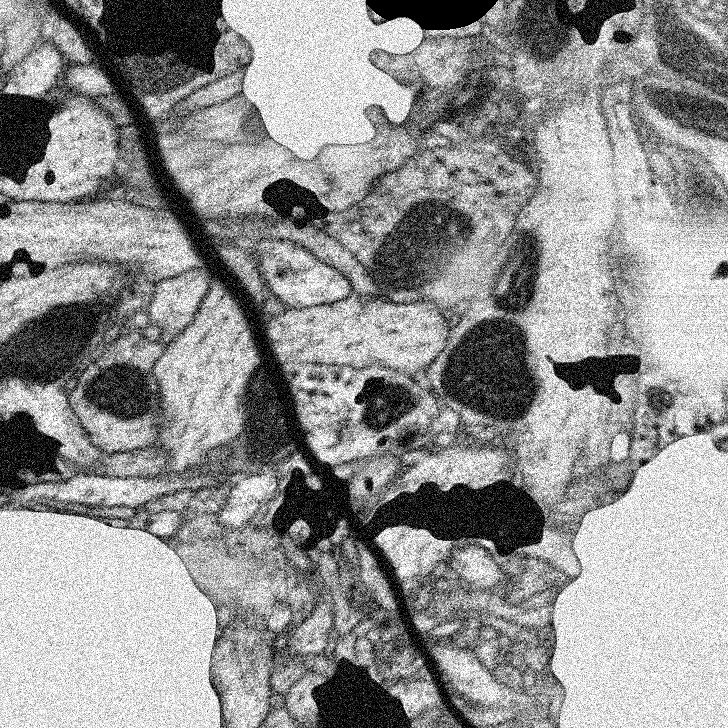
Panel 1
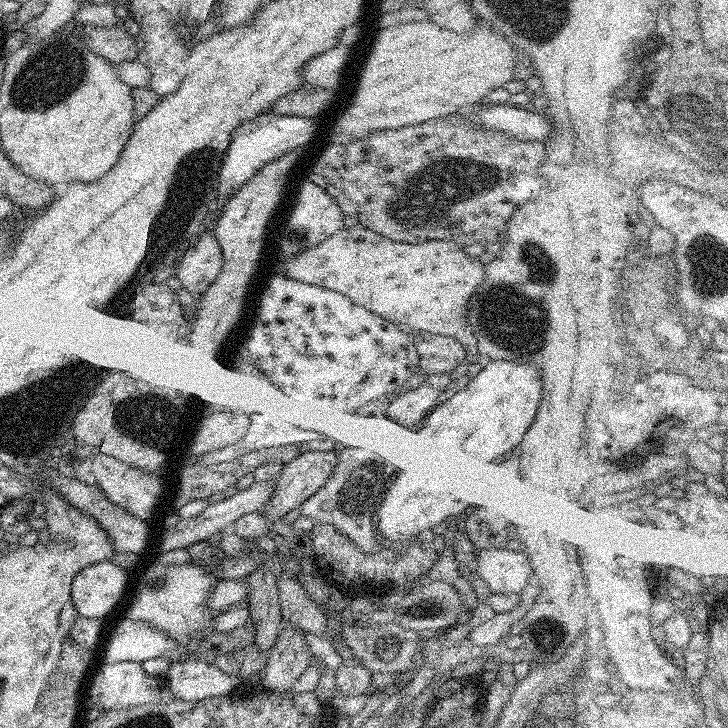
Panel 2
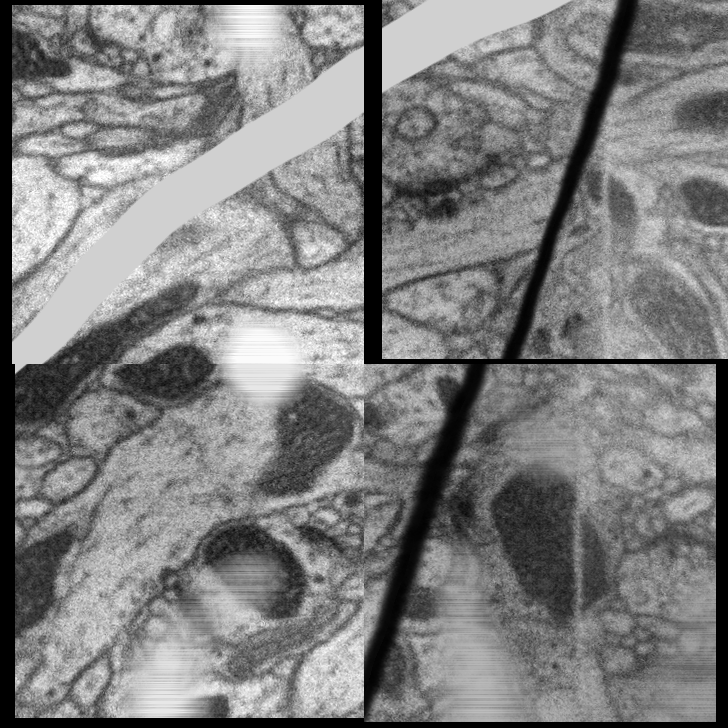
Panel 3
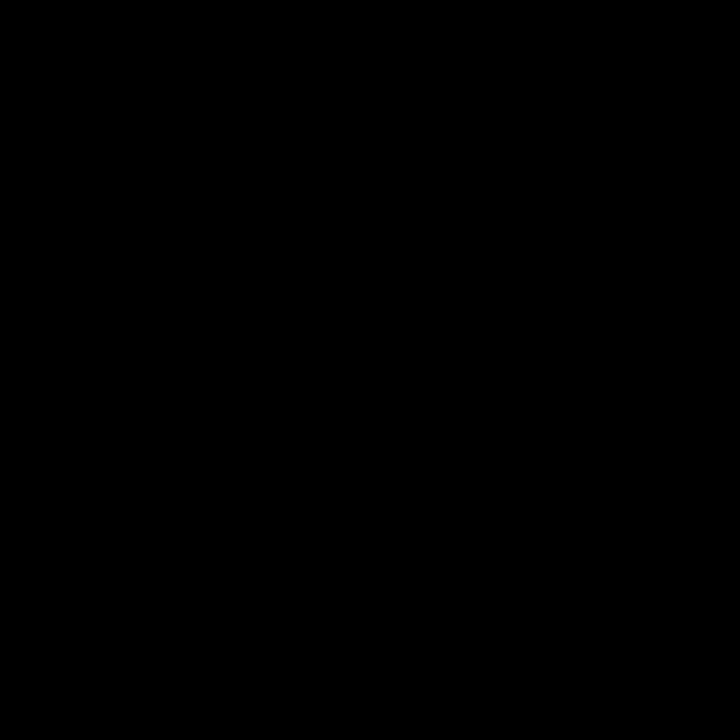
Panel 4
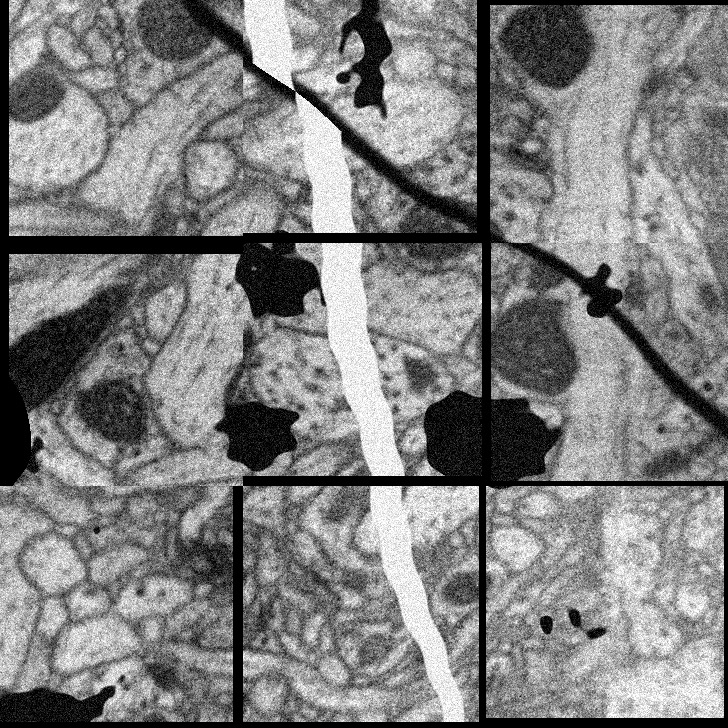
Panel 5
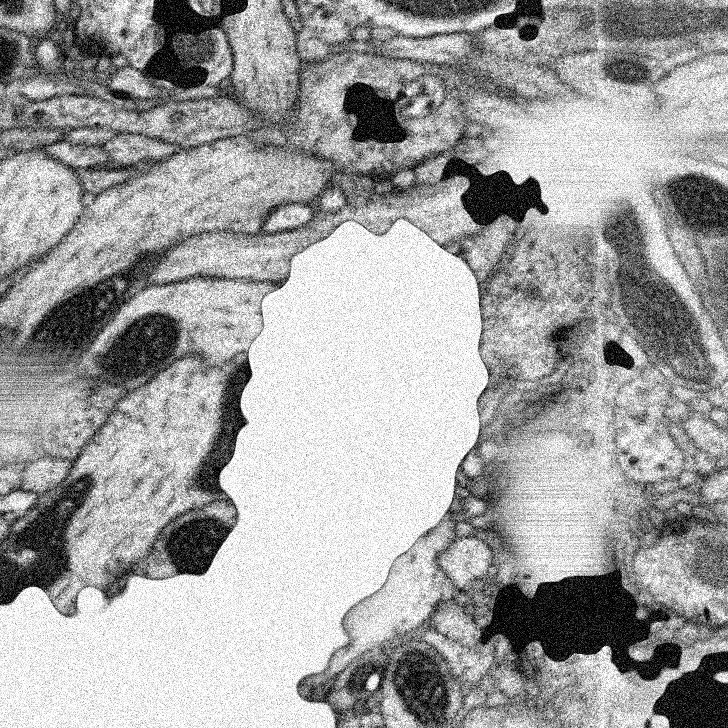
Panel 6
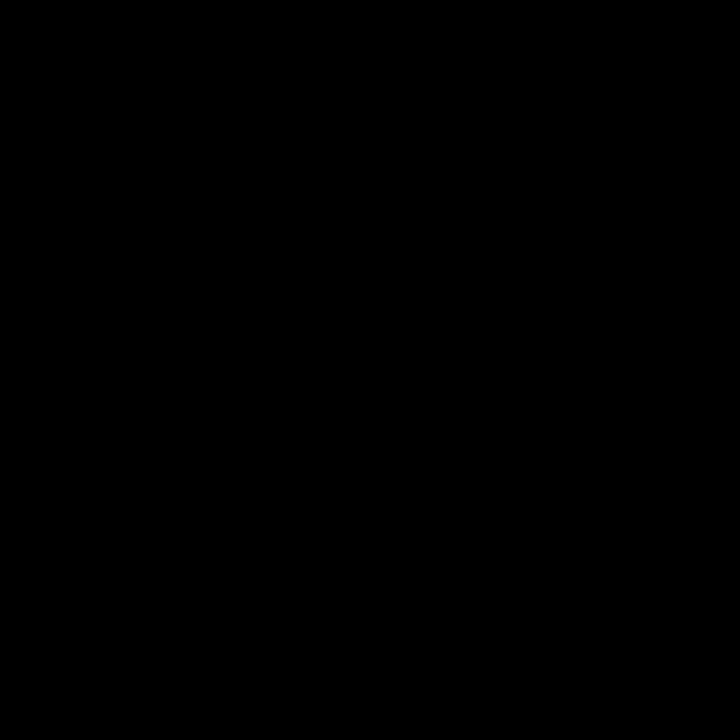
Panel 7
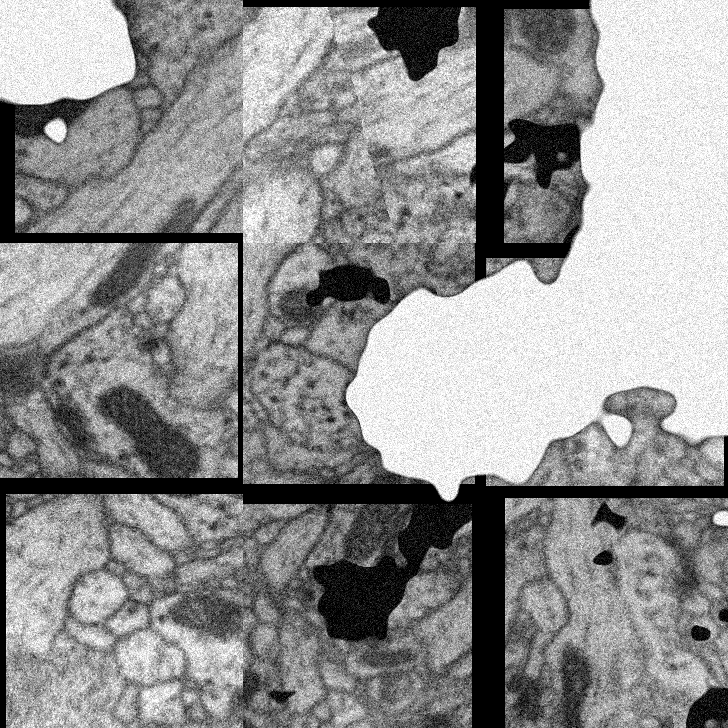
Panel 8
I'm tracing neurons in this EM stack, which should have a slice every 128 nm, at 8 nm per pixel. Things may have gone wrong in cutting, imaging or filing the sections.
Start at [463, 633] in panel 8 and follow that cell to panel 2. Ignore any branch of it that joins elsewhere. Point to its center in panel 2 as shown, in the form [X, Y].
[490, 526]

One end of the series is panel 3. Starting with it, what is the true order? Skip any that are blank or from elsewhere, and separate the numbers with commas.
3, 6, 1, 5, 2, 8

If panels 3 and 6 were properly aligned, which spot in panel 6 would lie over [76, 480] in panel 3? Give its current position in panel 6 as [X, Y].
[45, 478]

